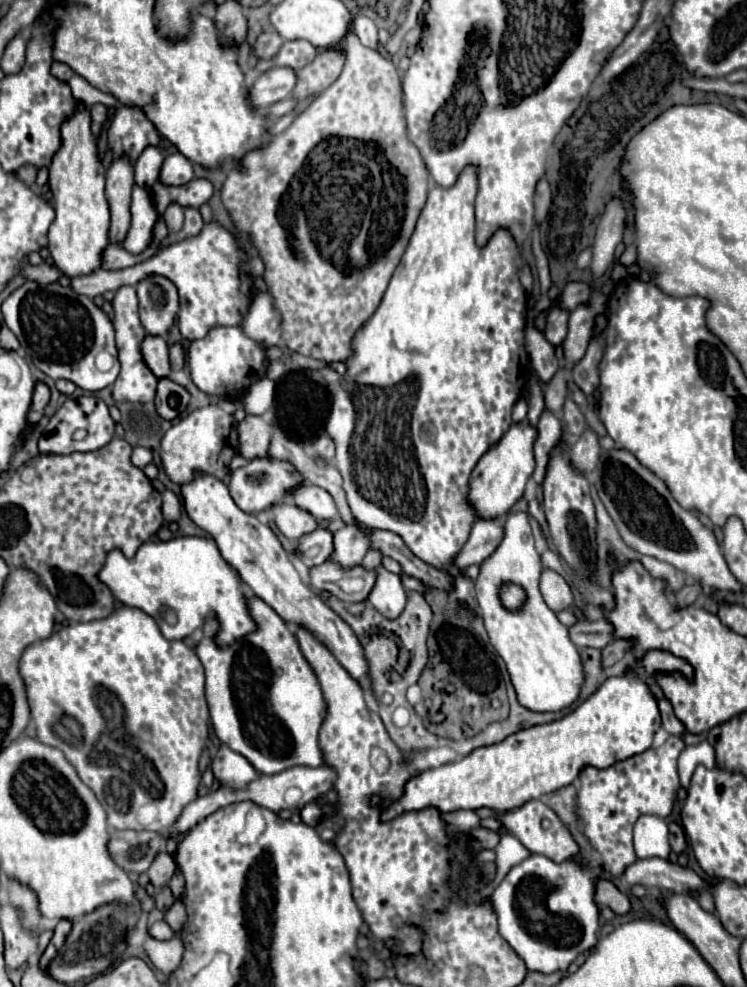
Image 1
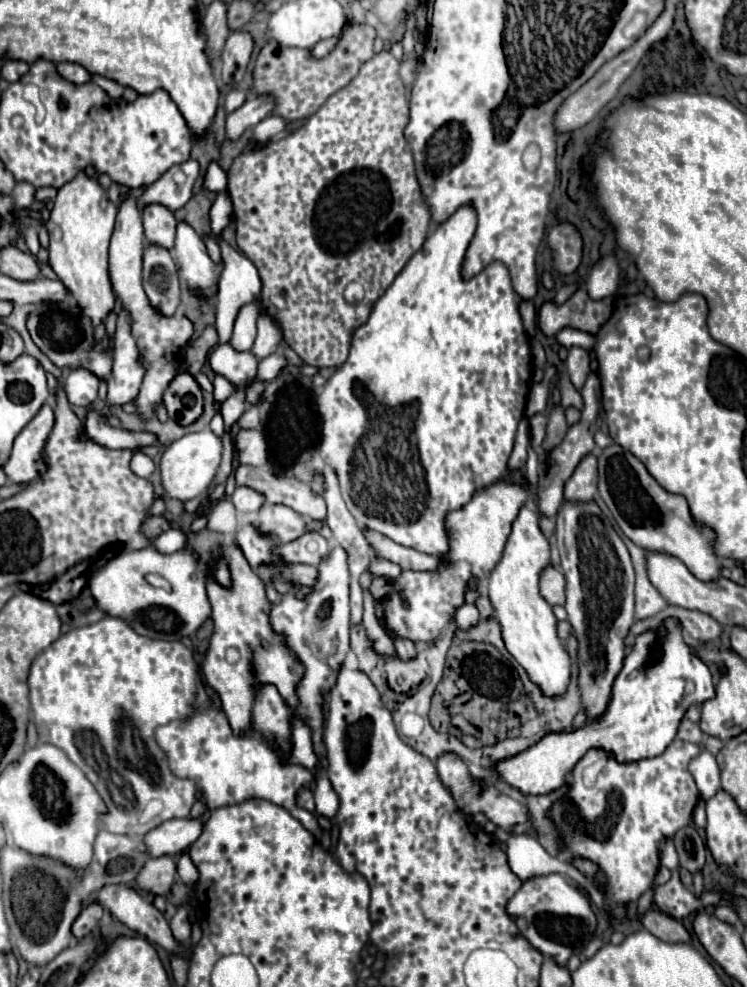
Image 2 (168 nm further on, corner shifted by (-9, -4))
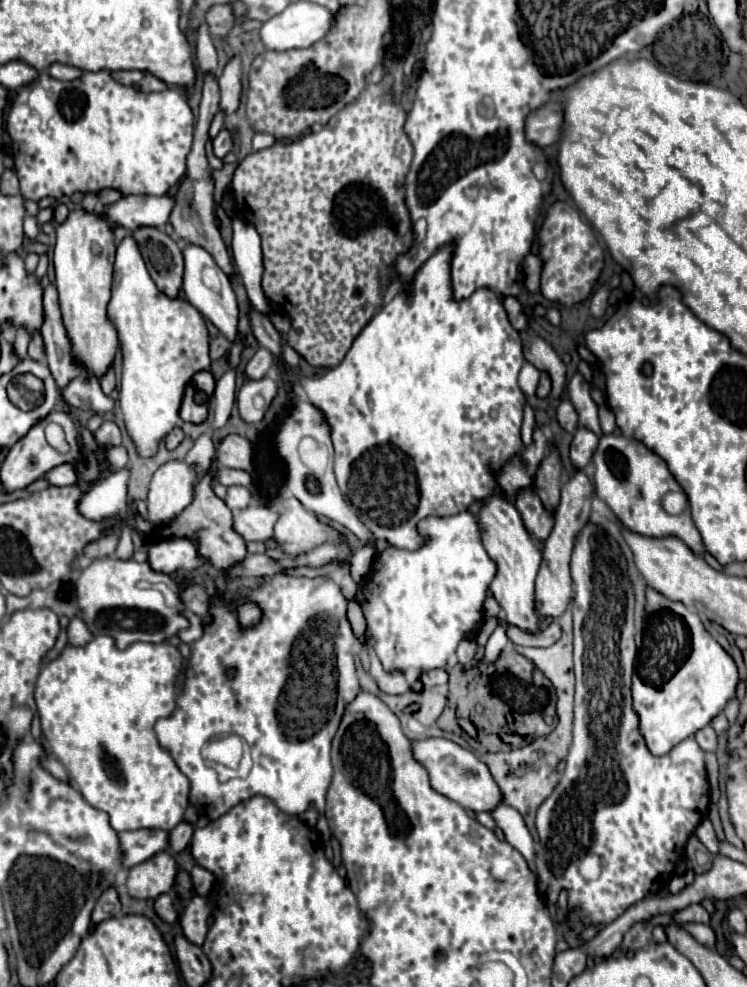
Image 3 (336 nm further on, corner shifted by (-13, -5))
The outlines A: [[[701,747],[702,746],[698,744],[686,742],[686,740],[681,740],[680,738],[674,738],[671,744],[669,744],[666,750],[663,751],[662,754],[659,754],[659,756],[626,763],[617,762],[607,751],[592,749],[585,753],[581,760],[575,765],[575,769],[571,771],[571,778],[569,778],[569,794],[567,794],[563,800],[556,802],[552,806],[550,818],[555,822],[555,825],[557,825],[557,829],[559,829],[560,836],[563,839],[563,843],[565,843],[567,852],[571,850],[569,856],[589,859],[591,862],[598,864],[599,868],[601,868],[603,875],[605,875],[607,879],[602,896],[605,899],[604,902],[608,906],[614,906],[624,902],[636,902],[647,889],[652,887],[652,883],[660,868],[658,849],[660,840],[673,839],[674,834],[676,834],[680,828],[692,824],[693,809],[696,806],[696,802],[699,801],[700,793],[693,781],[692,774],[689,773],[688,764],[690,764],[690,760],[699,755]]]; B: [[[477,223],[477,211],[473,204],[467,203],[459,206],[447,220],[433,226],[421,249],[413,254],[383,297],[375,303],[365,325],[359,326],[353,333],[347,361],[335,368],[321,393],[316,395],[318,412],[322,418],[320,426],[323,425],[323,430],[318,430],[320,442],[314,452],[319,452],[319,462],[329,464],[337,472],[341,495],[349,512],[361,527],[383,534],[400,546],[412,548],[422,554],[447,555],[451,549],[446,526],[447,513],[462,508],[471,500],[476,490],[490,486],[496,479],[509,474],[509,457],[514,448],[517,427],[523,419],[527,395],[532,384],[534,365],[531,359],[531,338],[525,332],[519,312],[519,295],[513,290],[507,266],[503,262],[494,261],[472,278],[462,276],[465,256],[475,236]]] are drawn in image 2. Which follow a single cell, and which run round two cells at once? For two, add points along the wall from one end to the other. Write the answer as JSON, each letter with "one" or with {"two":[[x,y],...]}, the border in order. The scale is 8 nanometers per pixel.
{"A":"one","B":"one"}

